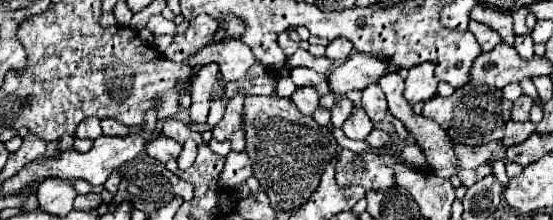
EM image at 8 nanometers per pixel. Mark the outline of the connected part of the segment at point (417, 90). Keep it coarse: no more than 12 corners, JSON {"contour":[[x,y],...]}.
{"contour":[[414,66],[406,78],[406,102],[436,96],[434,66]]}

